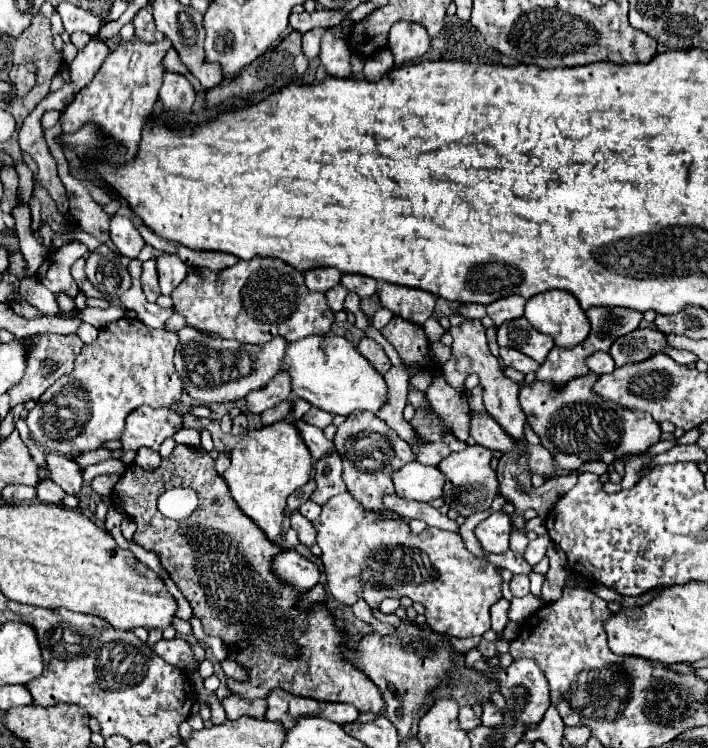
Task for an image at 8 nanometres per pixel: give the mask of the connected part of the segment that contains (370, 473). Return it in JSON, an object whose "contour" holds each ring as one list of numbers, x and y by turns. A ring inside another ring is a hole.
{"contour":[[352,412,346,422,338,426,334,446,344,462,342,478,348,486,348,492,362,504,362,508,366,508,366,512,376,512,376,504,382,504,386,494,396,494,390,474,402,468,402,464,416,460,412,448,372,412]]}

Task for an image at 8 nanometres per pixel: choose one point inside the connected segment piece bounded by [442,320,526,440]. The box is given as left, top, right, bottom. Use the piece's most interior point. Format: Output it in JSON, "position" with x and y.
{"position":[500,393]}

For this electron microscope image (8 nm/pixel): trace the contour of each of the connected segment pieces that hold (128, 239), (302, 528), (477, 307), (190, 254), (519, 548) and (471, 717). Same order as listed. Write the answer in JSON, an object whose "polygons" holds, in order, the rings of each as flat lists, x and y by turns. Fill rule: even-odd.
{"polygons":[[[112,216,112,222,110,222,110,238,112,242,116,244,116,248,128,256,128,258,136,258,142,250,142,246,146,244,140,236,140,232,134,228,132,220,128,216]],[[292,512,292,528,298,532,298,538,300,538,300,544,312,548,316,544,316,530,312,526,310,520,306,520,300,512]],[[462,304,456,308,458,316,464,316,464,318,484,318,486,316,486,306,482,304]],[[176,246,178,258,182,258,188,266,204,266,210,270,222,270,234,264,234,256,226,252,212,252,212,250,192,250,186,246]],[[516,528,512,530,512,536,510,536,510,550,512,550,512,552,516,552,516,554,524,554,528,542,530,542,530,540,528,540,528,536,526,536,524,530,522,530,522,532,518,532]],[[460,708,460,716,458,716,458,720,460,720,460,728,462,730,466,730,466,732,470,732,470,730,474,730,476,726,480,726,480,718,472,712,472,708]]]}

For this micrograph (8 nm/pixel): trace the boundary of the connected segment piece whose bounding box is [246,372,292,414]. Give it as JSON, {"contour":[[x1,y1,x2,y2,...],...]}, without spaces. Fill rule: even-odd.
{"contour":[[278,372,264,388,254,390,246,396,248,408,254,414,262,414,268,408,274,408,282,400,286,400,292,394,290,388,290,374,288,372]]}

